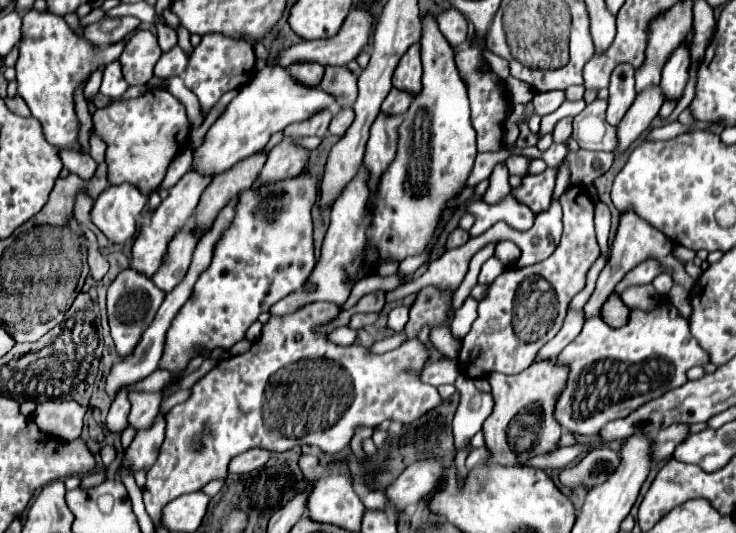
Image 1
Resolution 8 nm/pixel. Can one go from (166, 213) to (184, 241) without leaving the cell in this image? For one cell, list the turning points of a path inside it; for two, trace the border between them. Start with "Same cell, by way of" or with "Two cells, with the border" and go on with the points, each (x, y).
Two cells, with the border (157, 270), (163, 264), (163, 258), (167, 253), (168, 245), (171, 244), (176, 233), (179, 233), (185, 227), (185, 224), (190, 223)

